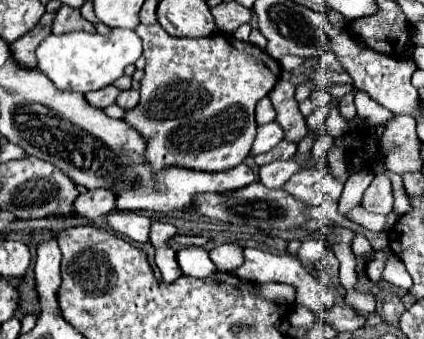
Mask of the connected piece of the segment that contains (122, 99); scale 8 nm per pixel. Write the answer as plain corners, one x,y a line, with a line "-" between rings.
123,90
123,92
117,96
117,100
115,100
115,104
121,106
123,110
133,108
137,102
139,102
139,92
137,92
137,90

